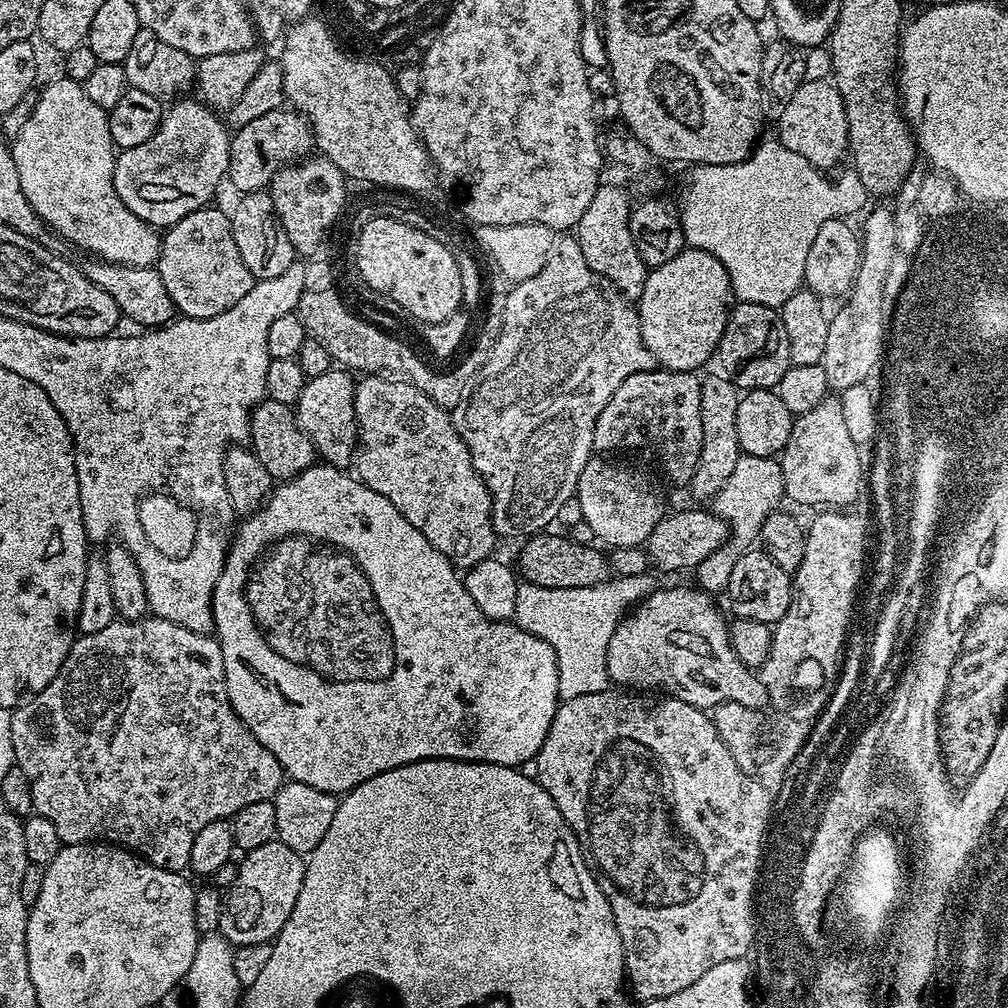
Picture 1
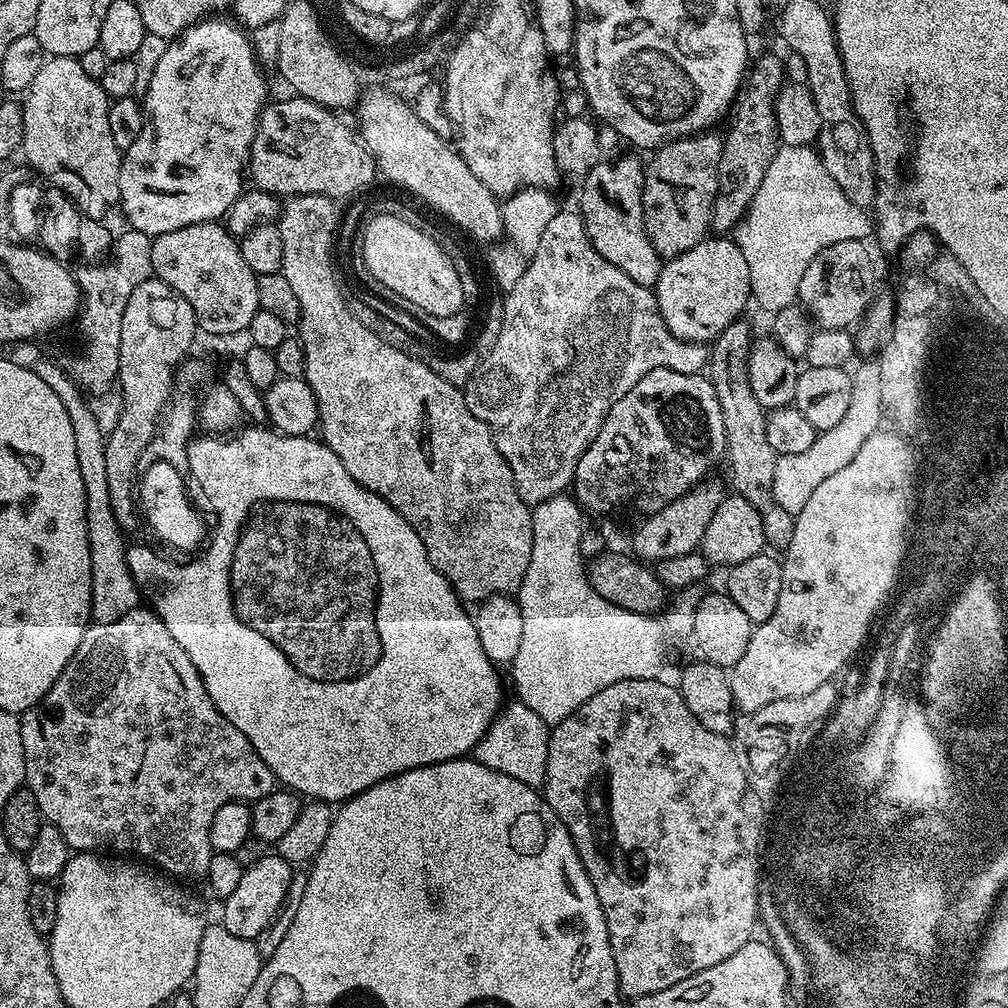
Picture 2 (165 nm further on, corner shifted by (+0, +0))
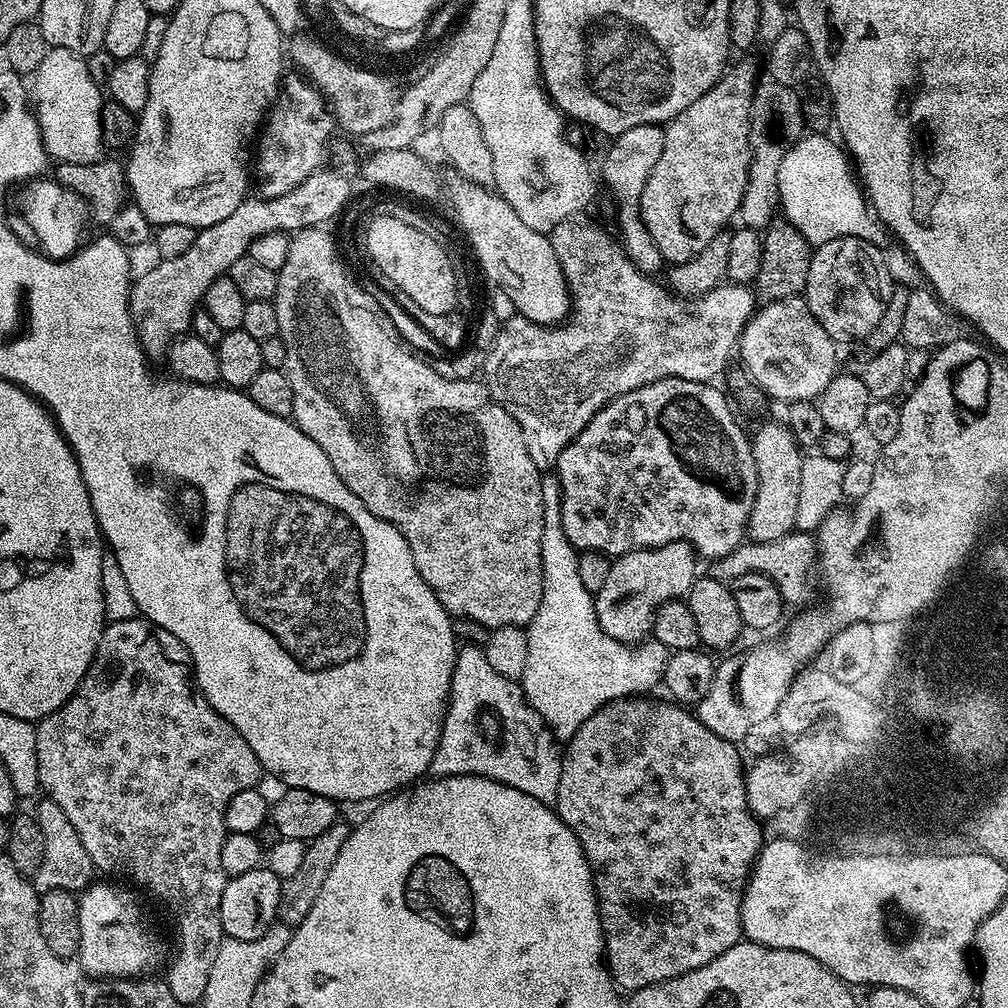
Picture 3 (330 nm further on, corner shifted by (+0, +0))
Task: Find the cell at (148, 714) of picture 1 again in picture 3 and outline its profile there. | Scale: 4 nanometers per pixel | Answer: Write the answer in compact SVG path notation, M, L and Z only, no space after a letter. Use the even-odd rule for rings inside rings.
M137 618L135 620L114 620L105 627L102 638L98 642L98 650L92 659L92 665L86 670L78 690L61 708L54 710L50 715L36 724L36 749L38 750L38 778L43 795L49 800L58 802L62 806L62 814L70 818L70 826L78 830L78 838L82 838L82 846L86 846L86 854L90 854L90 862L97 873L117 872L136 884L141 884L148 892L153 892L160 900L169 900L172 903L172 912L176 915L176 957L168 968L166 979L170 994L178 998L181 1006L199 1005L200 999L206 994L206 978L210 978L210 969L214 966L214 958L218 958L218 946L226 939L220 907L222 906L222 890L228 885L229 877L222 870L222 842L227 838L229 830L224 821L226 806L238 790L255 788L261 782L262 769L254 750L210 706L210 702L197 689L192 679L194 673L184 660L187 654L186 646L174 638L157 624Z

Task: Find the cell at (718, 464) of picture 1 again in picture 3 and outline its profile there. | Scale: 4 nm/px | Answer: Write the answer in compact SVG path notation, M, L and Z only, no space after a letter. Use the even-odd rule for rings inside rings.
M684 540L615 557L602 590L594 594L596 617L604 633L623 644L635 646L641 643L652 632L656 613L662 605L687 597L692 584L698 579L696 563L698 557L692 545Z

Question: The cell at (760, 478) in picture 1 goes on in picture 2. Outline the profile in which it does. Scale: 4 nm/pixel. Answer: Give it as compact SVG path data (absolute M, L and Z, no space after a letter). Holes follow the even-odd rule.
M876 362L864 364L857 372L851 373L852 394L850 396L850 410L846 410L846 417L837 426L821 432L809 450L805 453L786 454L777 457L774 468L774 482L772 488L773 501L786 512L795 516L802 512L804 506L814 494L815 487L823 479L830 478L835 471L842 470L862 450L862 445L872 434L881 431L881 375Z

